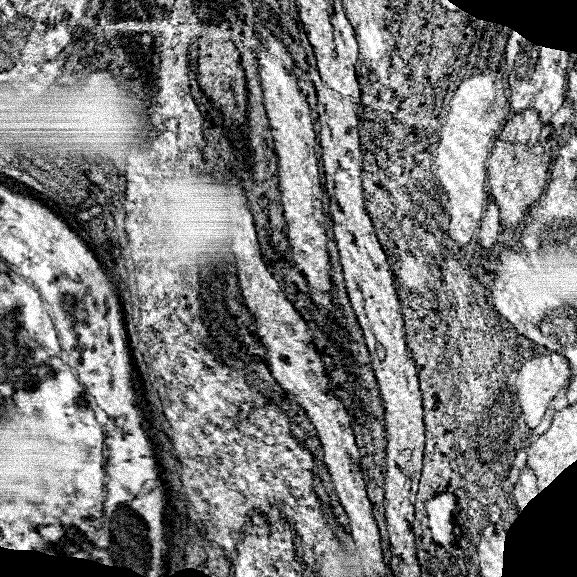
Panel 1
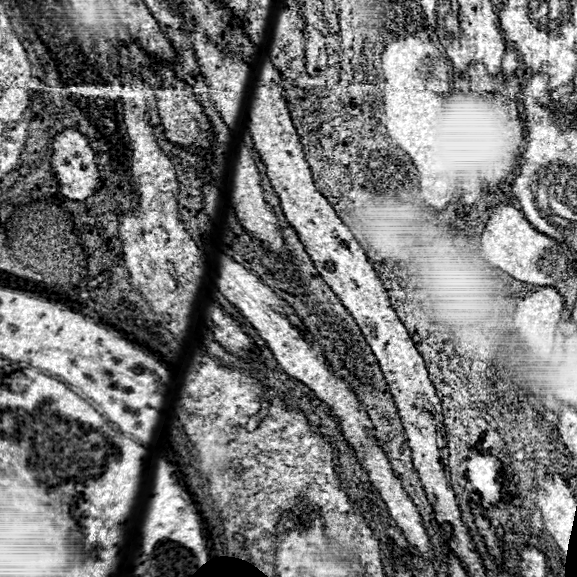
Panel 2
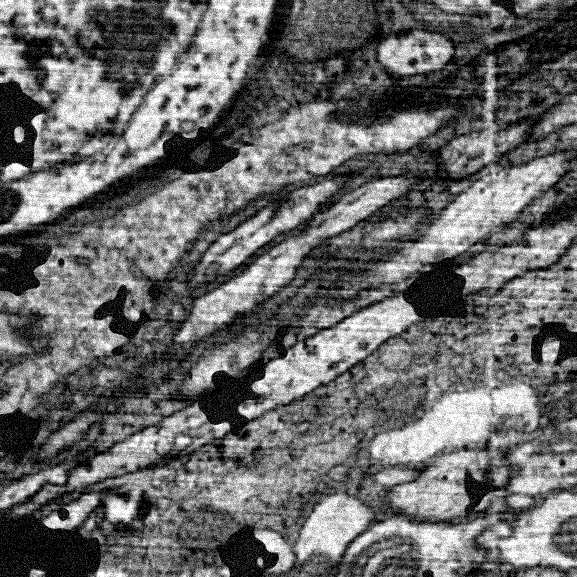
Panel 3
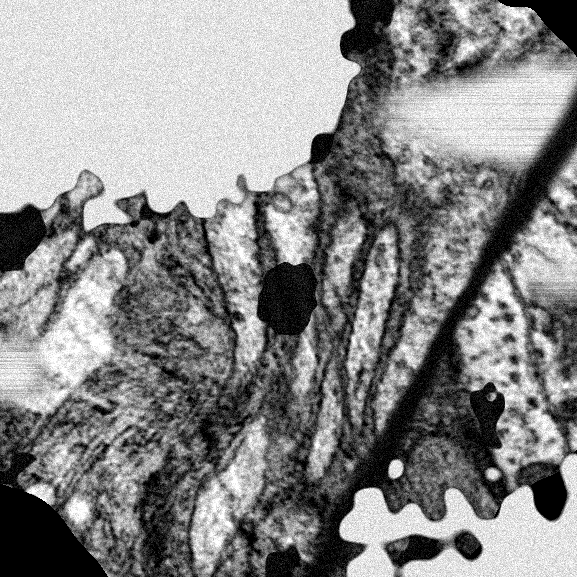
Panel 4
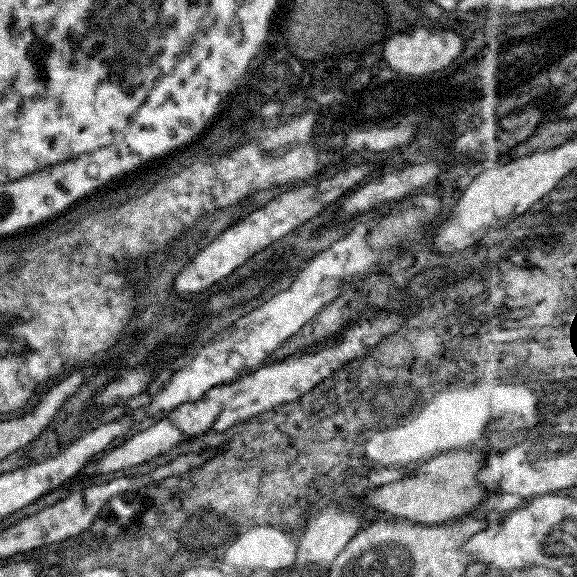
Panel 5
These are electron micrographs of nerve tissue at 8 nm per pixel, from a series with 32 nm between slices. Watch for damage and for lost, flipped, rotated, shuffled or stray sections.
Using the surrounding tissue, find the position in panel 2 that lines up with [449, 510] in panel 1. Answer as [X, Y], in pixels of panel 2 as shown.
[493, 469]

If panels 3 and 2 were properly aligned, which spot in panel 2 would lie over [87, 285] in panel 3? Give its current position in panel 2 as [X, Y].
[261, 471]

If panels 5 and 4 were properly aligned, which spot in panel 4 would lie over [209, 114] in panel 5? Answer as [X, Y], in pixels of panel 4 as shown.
[461, 335]

